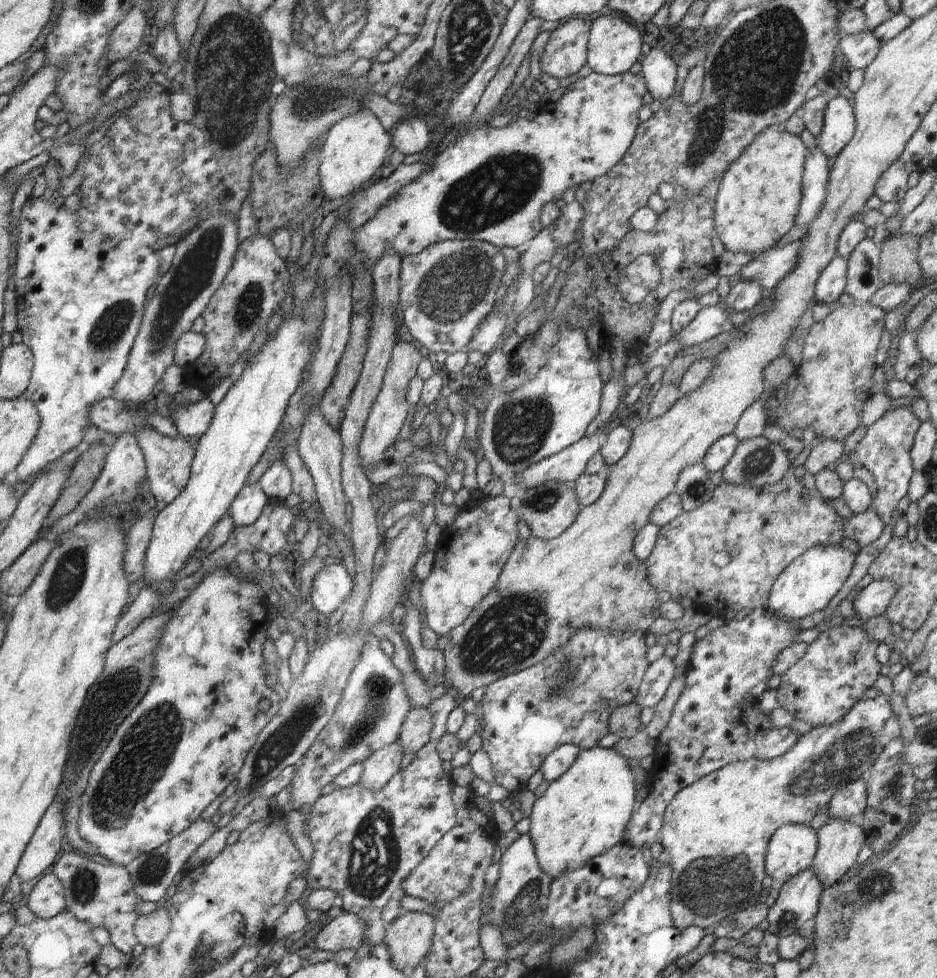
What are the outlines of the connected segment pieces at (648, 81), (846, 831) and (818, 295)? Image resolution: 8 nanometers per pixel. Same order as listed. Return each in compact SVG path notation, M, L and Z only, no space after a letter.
M652 47L641 63L641 74L646 88L655 100L663 103L675 92L677 65L671 56Z
M830 816L826 824L818 828L817 832L817 852L813 859L812 870L816 878L820 878L822 887L826 888L840 882L840 878L855 866L858 853L866 842L866 832L859 823L859 820L840 820Z
M840 255L830 260L816 282L815 303L837 305L846 287L847 266L847 260Z

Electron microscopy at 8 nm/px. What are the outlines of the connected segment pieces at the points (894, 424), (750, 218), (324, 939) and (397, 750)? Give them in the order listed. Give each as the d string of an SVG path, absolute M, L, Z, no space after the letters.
M892 406L877 422L868 428L866 434L858 442L849 456L850 463L863 466L874 477L876 496L871 509L886 523L890 522L892 513L897 510L898 503L908 495L910 480L914 474L910 450L914 444L916 432L920 428L920 419L914 415L911 406Z
M782 127L764 128L754 141L746 146L744 153L728 166L718 186L714 206L715 232L724 244L725 250L741 254L758 255L790 232L794 220L798 216L798 208L802 201L802 180L804 162L808 149L801 138L789 134Z
M346 912L326 924L318 932L314 944L319 950L335 953L344 949L358 950L363 944L362 938L366 928L368 926L358 916Z
M396 741L374 752L362 766L362 778L360 786L376 792L382 790L388 782L401 770L400 763L403 757L400 742Z

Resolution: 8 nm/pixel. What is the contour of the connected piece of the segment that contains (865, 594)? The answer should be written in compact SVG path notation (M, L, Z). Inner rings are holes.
M892 580L873 581L860 591L854 600L856 616L863 621L885 614L898 586Z

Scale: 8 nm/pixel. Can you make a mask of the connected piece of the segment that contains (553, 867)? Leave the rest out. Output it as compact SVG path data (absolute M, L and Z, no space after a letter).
M597 745L581 749L568 771L550 782L542 798L534 802L527 834L534 844L540 868L550 878L558 878L565 871L578 870L590 858L621 843L637 805L631 769L628 760L614 748Z

